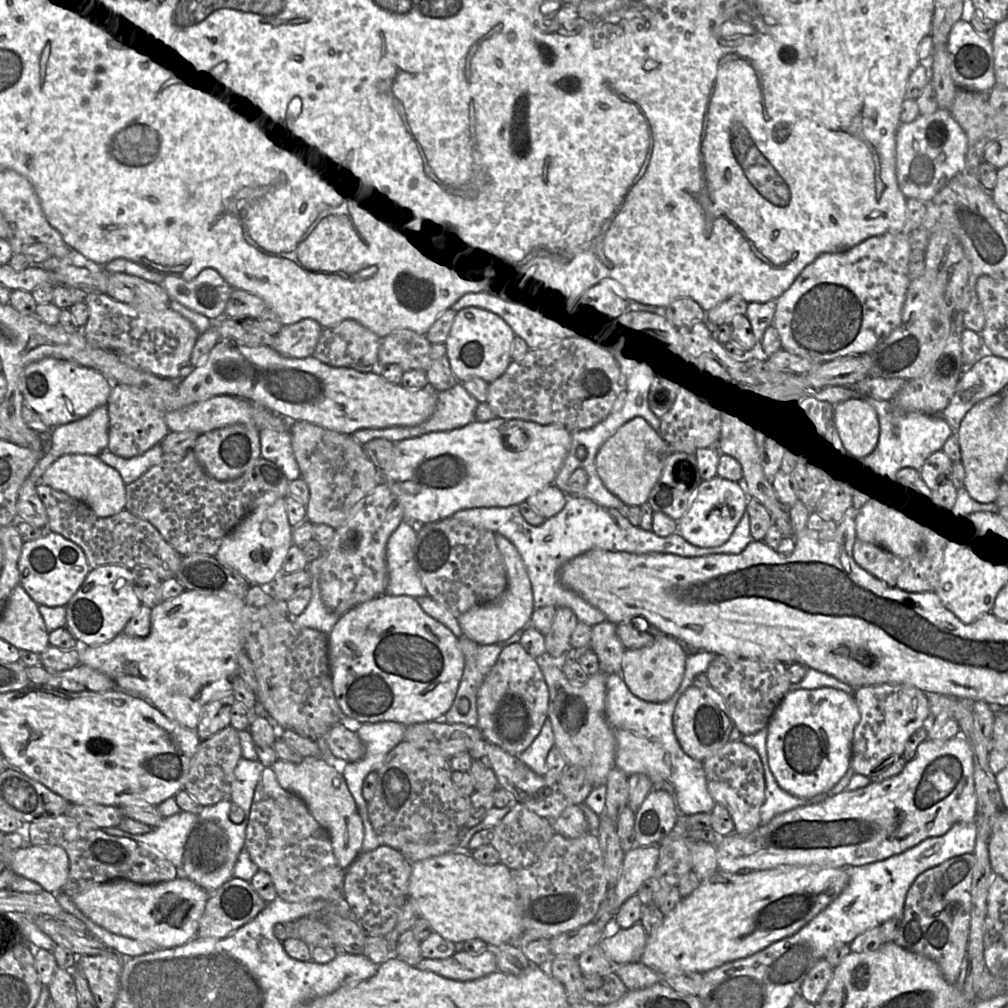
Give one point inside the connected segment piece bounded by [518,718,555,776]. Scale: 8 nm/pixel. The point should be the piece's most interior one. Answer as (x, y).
(535, 756)

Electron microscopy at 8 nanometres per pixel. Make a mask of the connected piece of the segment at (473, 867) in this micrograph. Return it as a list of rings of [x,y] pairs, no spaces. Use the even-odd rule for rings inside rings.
[[[451,851],[436,857],[427,858],[412,863],[412,871],[409,880],[409,902],[414,905],[414,909],[419,914],[419,917],[425,918],[431,924],[435,933],[438,933],[444,939],[453,943],[465,942],[470,939],[479,938],[485,941],[489,945],[489,948],[494,948],[504,943],[515,943],[525,932],[522,924],[522,918],[520,916],[520,908],[517,905],[517,888],[511,877],[510,869],[502,863],[494,865],[480,864],[471,856],[471,854],[459,854]]]

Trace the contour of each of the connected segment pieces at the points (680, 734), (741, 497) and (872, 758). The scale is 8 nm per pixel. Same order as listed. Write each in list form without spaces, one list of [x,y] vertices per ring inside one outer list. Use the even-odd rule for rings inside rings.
[[[689,686],[676,703],[672,721],[675,736],[682,750],[698,761],[704,761],[722,748],[729,741],[734,726],[723,697],[711,686]]]
[[[715,476],[702,480],[686,513],[678,520],[678,533],[689,543],[704,548],[724,544],[746,511],[748,495],[742,482]]]
[[[908,684],[862,686],[855,689],[853,697],[860,713],[860,721],[854,729],[852,740],[851,767],[856,774],[869,777],[885,760],[902,756],[909,737],[919,728],[928,727],[928,722],[933,718],[930,717],[926,693]]]

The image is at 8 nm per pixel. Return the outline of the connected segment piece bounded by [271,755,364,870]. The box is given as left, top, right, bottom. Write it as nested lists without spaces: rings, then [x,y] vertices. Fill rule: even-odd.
[[[304,757],[300,763],[277,760],[271,769],[279,785],[286,791],[299,796],[314,819],[329,833],[333,853],[342,869],[346,870],[362,851],[364,826],[356,803],[341,773],[334,765],[335,759],[323,757]]]

